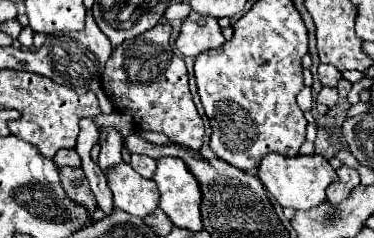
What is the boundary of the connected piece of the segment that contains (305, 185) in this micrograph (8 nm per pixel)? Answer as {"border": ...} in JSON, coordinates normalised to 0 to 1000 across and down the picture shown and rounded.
{"border":[[[722,643],[690,693],[690,752],[706,769],[706,786],[733,819],[733,836],[754,870],[775,870],[786,887],[802,887],[802,878],[818,887],[872,845],[872,794],[882,769],[898,761],[898,718],[856,651],[829,651],[829,660],[791,651],[770,668],[743,643]]]}

